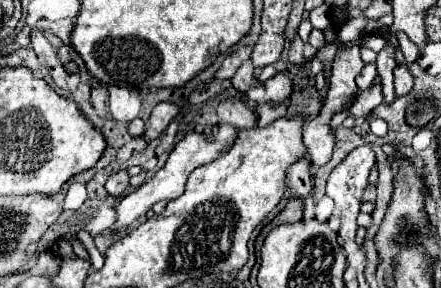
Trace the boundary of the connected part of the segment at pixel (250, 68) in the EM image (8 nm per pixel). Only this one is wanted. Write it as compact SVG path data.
M248 58L238 70L236 74L232 76L232 84L234 88L238 88L240 92L248 92L252 88L252 82L254 82L254 64L252 60Z

